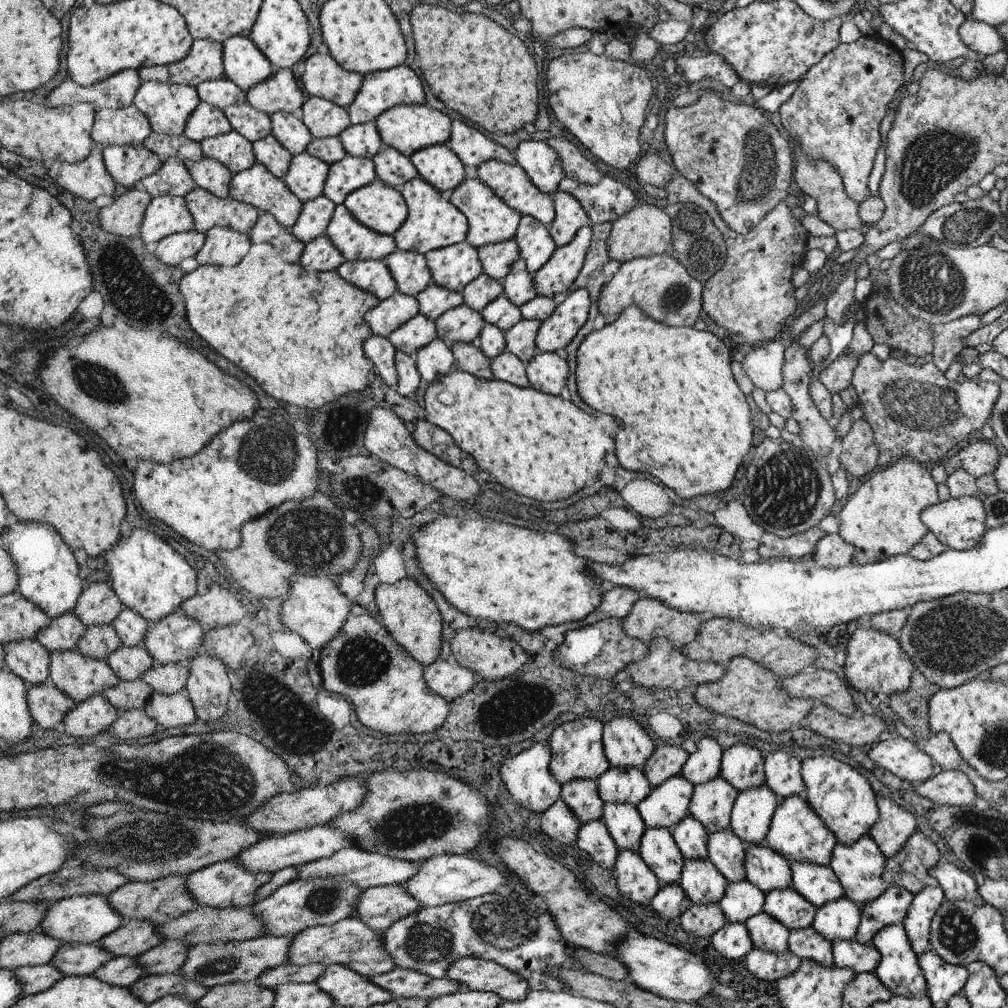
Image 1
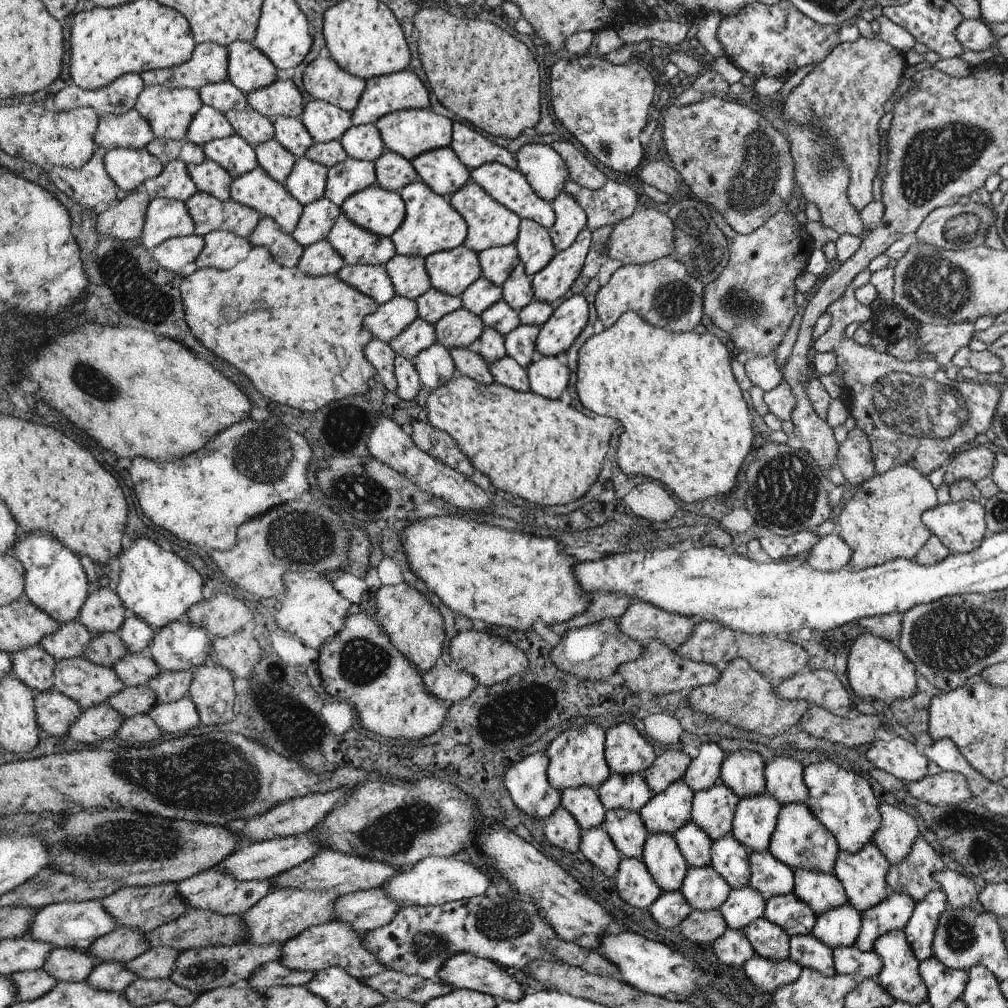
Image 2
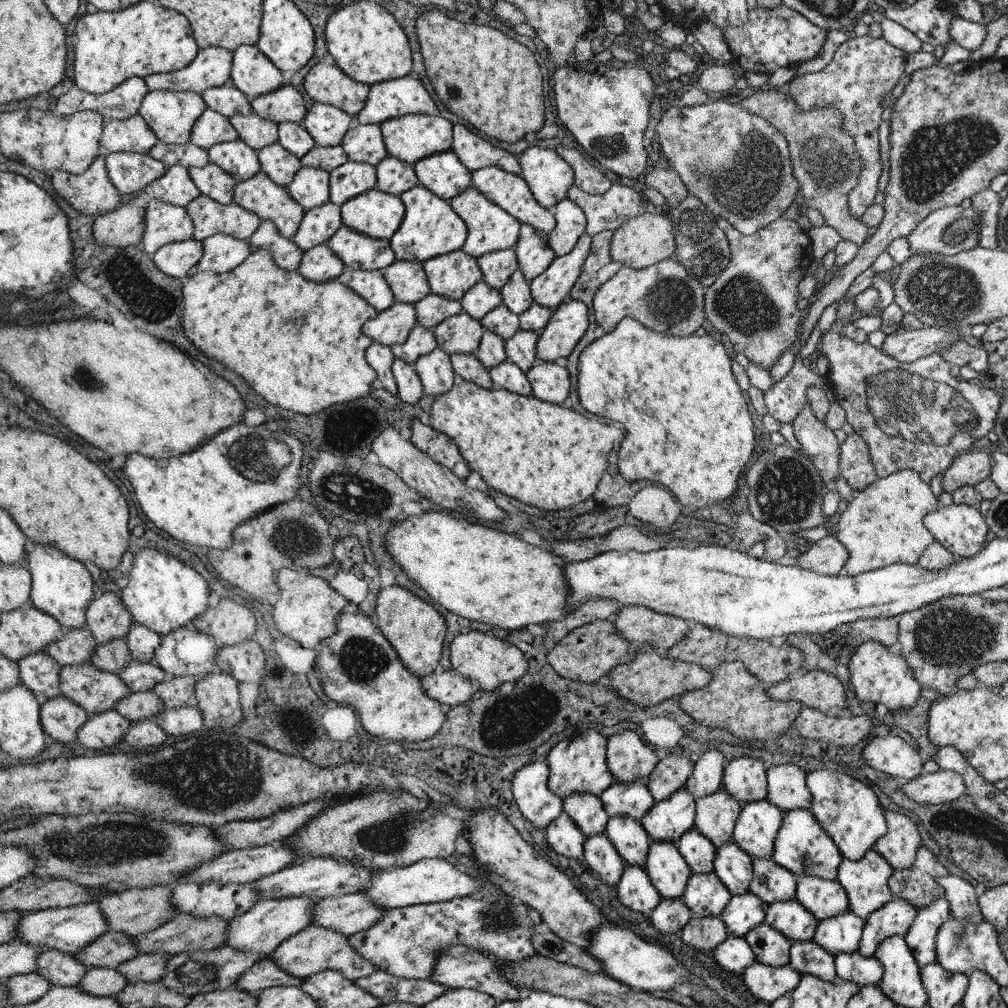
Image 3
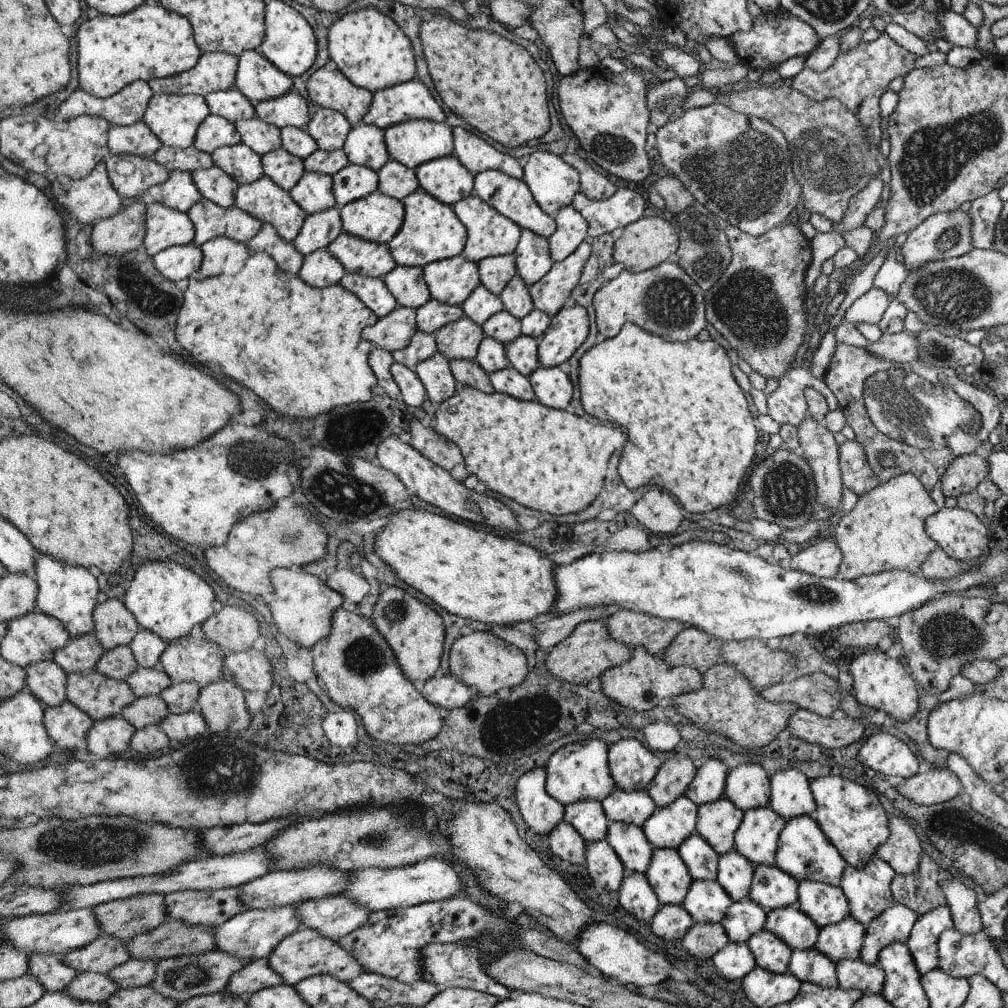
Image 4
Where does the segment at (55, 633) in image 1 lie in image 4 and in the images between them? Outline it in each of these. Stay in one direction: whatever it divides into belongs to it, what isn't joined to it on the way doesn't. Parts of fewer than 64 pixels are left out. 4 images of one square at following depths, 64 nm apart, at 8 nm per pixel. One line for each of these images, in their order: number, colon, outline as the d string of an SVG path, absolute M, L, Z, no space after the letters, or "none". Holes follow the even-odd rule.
2: M77 620L59 624L59 628L41 638L41 646L55 658L55 660L67 660L67 658L77 658L83 656L83 648L87 642L91 642L91 632L79 624Z
3: M63 630L63 638L57 642L49 642L45 646L45 654L59 662L59 666L81 666L89 662L91 652L97 646L91 630Z
4: M83 634L77 638L69 638L61 650L53 652L53 662L65 670L65 674L81 674L95 670L99 656L103 654L103 646L97 642L95 634Z

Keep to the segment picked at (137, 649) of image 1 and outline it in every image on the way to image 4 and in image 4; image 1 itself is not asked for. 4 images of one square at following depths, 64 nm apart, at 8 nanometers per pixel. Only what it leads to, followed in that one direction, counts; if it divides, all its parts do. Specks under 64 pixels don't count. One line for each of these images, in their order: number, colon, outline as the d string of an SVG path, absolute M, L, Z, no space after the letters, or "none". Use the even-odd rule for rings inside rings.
2: M127 652L121 660L117 660L113 664L113 670L119 676L119 680L125 684L125 688L143 686L143 684L147 684L149 678L153 678L159 672L153 658L147 654L141 654L141 652L137 652L137 654Z
3: M131 660L121 672L117 672L117 676L123 680L123 684L135 694L135 692L151 692L155 684L163 682L167 678L167 674L155 664L143 664L139 660Z
4: M135 668L133 674L129 674L125 678L127 686L131 688L131 692L135 694L135 698L143 698L143 696L157 696L161 690L171 686L169 676L159 668Z

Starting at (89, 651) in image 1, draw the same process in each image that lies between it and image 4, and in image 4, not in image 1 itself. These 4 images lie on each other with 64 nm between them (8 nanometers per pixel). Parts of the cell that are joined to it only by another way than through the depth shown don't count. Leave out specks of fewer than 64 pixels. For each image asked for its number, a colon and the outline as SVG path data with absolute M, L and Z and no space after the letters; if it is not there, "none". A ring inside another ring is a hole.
2: M103 632L103 634L91 634L91 636L93 636L91 642L87 642L87 646L83 648L83 658L99 666L113 668L113 664L129 652L123 640L115 632Z
3: M111 640L105 644L97 644L89 656L89 662L103 672L117 674L131 662L131 652L125 640Z
4: M119 646L113 650L105 650L99 656L99 662L95 664L95 672L109 676L113 680L125 680L129 674L133 674L137 668L135 656L131 654L129 646Z

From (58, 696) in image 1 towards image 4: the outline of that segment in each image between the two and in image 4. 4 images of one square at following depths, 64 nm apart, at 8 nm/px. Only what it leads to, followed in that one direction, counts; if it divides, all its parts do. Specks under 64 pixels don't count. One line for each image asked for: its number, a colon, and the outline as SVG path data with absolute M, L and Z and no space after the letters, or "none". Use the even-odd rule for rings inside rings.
2: M55 688L35 694L35 714L39 720L39 728L53 736L67 736L69 726L79 718L79 704L57 692Z
3: M63 696L41 700L41 704L43 706L39 712L47 734L63 744L77 740L77 732L87 722L89 714L83 708L79 708L73 700Z
4: M63 702L59 708L45 710L47 736L51 736L59 748L75 750L77 756L85 754L87 732L91 726L93 720L71 702Z

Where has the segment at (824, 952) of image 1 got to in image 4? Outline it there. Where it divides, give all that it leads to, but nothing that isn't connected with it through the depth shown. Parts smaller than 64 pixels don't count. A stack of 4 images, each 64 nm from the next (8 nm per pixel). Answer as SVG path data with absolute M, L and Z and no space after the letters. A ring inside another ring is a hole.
M809 948L803 952L791 950L791 958L789 958L789 974L793 974L795 978L807 984L817 984L823 988L837 988L837 970L835 970L835 962L825 956L823 952Z

